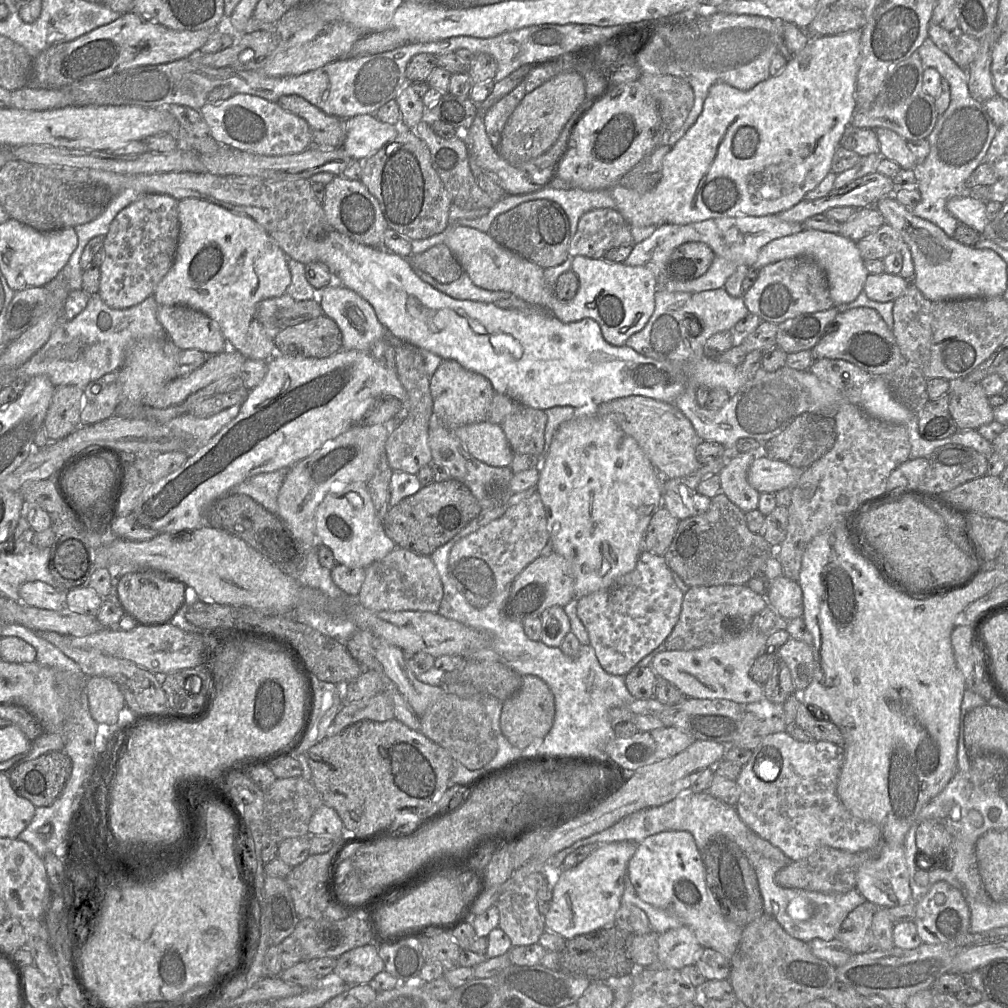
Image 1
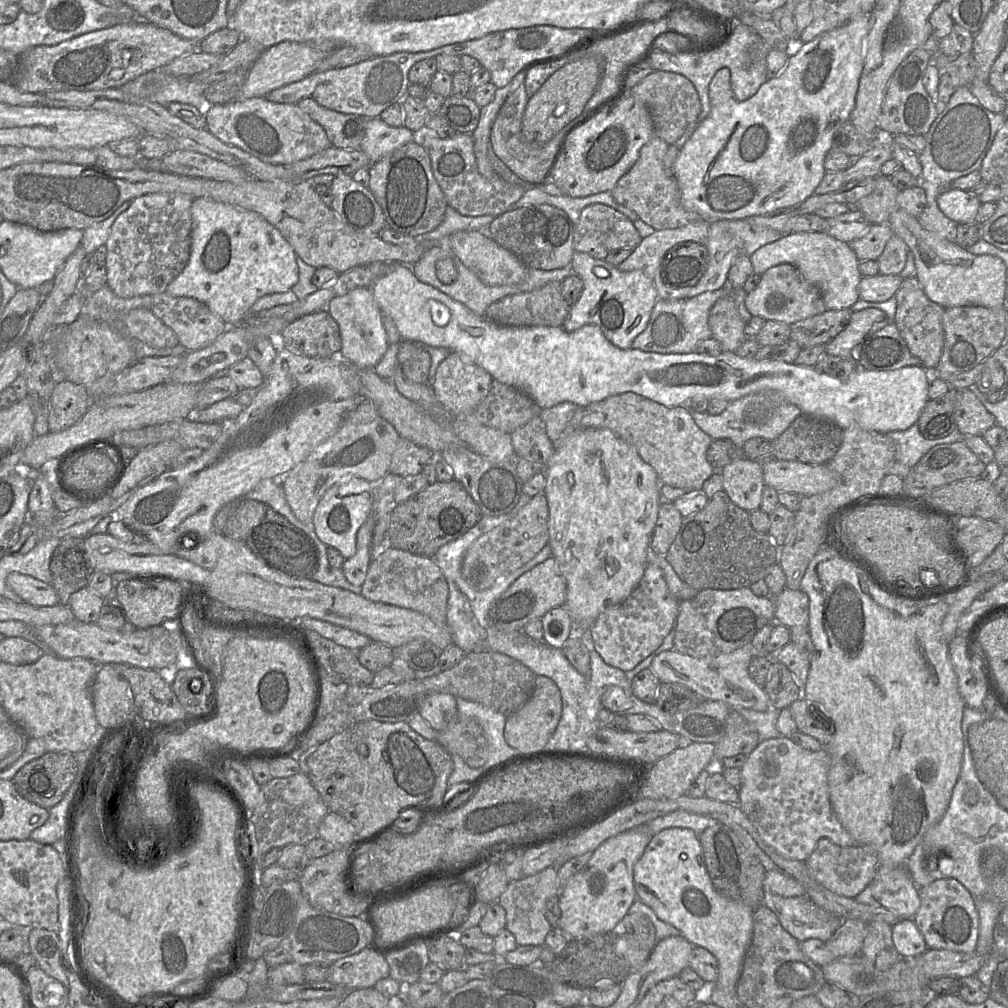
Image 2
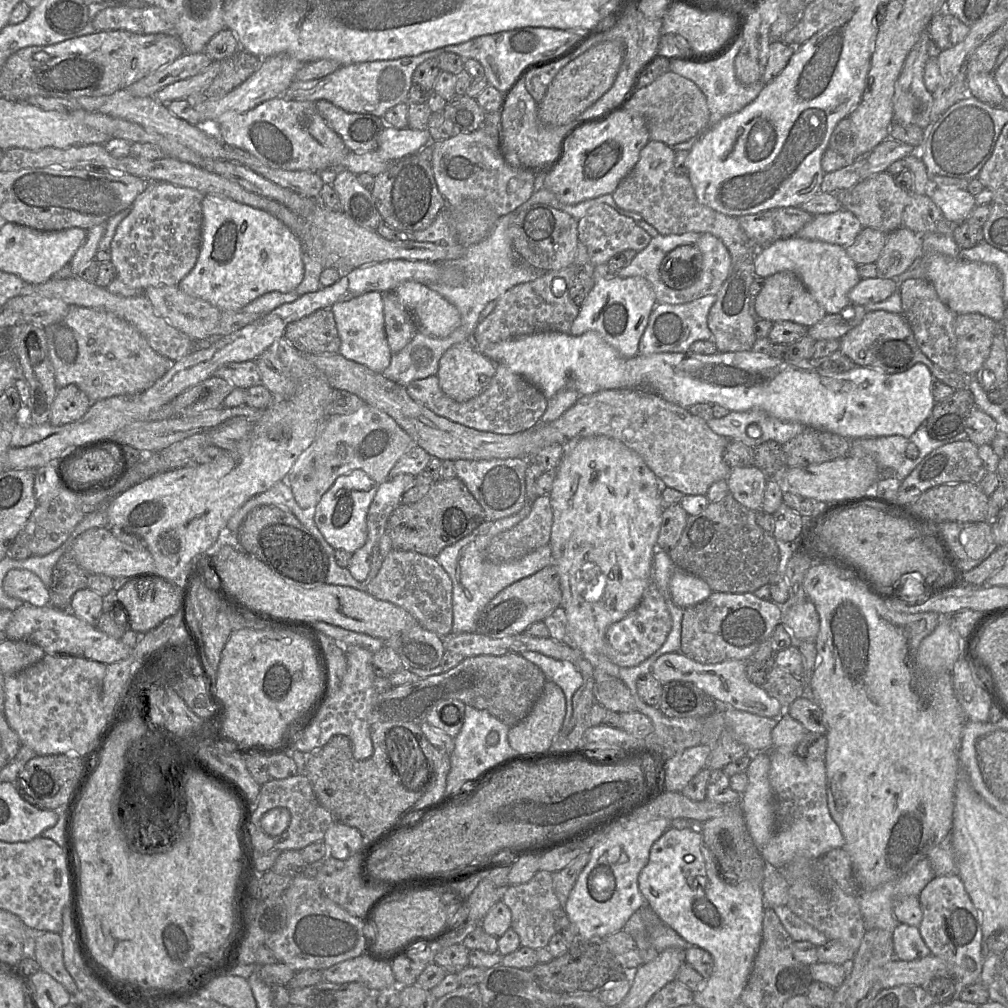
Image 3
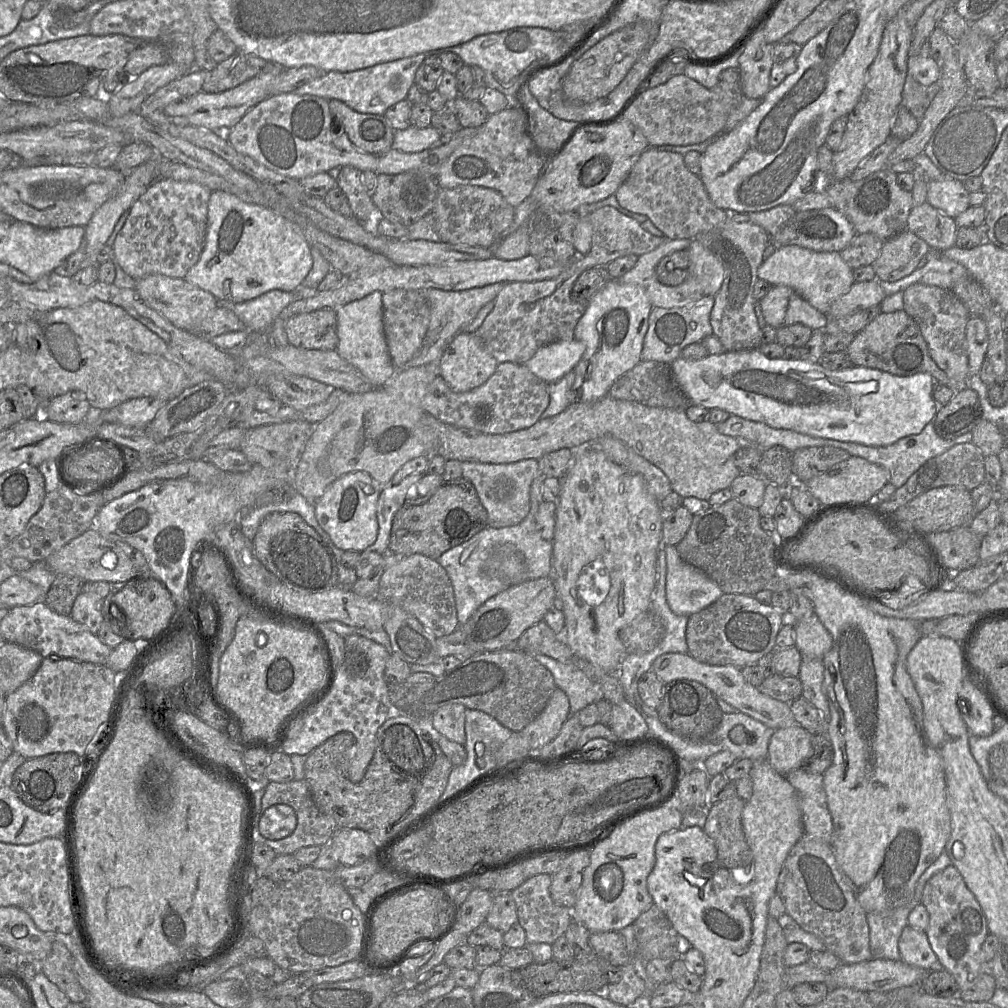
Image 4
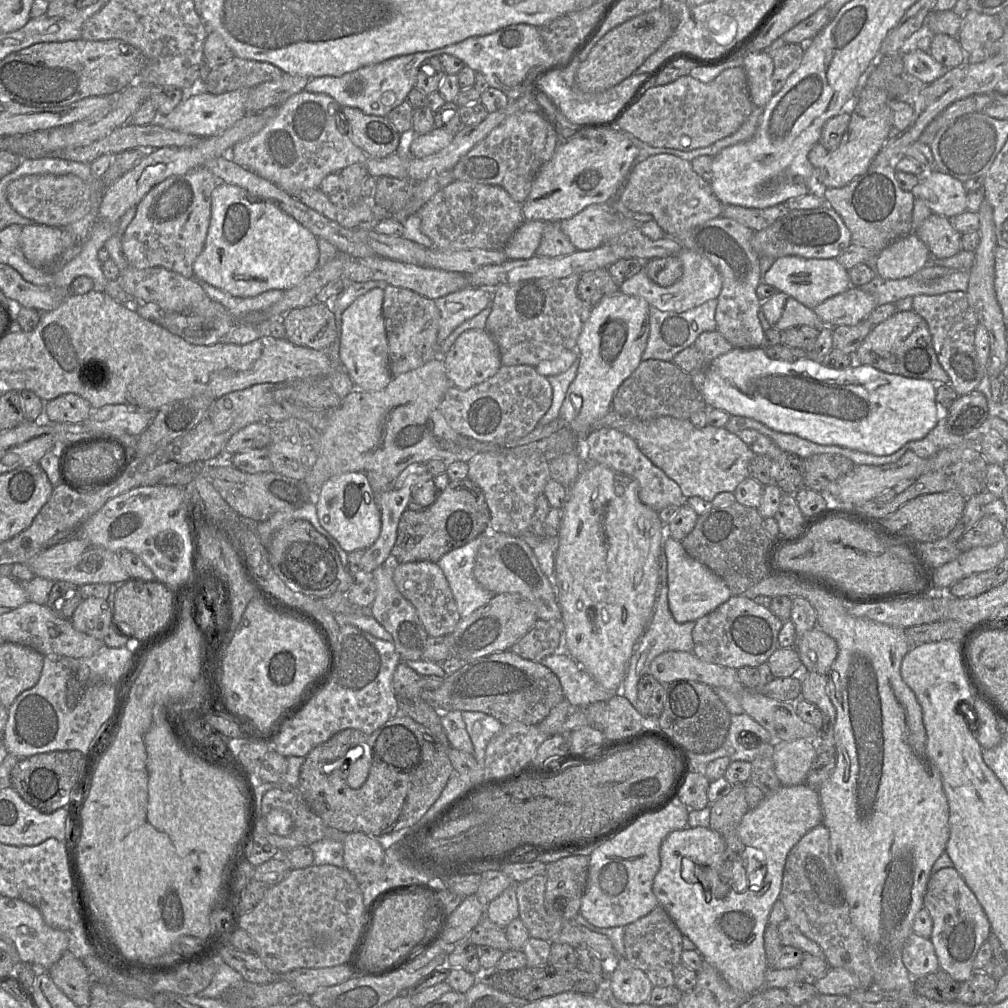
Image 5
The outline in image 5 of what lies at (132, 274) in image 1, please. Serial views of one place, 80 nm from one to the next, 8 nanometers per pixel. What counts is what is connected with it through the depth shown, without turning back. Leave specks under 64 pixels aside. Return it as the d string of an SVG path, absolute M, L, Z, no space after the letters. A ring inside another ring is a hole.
M201 167L171 176L153 187L136 205L135 217L120 238L128 264L137 269L162 267L194 278L193 264L205 245L211 217L211 195L218 183L210 170Z

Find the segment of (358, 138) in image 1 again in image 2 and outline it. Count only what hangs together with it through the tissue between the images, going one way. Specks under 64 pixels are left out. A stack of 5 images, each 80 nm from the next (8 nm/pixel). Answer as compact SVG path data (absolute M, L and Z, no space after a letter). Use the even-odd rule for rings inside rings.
M379 117L368 118L360 150L367 154L371 162L374 163L416 139L418 139L417 134L404 126L392 127Z

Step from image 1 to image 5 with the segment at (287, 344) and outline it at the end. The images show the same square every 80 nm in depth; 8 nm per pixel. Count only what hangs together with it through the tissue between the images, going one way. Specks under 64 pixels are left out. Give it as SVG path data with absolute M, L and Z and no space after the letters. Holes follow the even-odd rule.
M331 302L295 308L283 317L283 324L286 339L298 346L326 350L338 337Z

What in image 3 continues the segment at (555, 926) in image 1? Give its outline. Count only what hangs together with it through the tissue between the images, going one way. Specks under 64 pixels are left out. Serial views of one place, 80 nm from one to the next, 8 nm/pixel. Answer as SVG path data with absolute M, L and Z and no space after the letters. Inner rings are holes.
M661 818L635 828L613 827L592 849L588 864L563 906L580 939L604 939L622 931L632 914L646 905L639 890L638 877L649 861L652 845L670 828L670 824L670 820Z

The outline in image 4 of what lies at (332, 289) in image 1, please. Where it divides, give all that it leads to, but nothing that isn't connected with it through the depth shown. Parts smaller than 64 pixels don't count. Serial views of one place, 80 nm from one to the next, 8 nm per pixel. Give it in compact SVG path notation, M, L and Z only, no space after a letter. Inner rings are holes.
M375 291L336 310L338 354L356 367L374 386L381 388L398 371L391 360L383 325L383 293Z

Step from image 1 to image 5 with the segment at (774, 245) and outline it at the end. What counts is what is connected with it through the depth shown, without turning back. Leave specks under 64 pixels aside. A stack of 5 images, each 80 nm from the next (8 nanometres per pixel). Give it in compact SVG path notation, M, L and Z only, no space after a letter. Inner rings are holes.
M783 256L775 259L770 269L762 276L762 281L811 309L825 300L845 292L851 286L848 270L835 258L808 259L799 256Z

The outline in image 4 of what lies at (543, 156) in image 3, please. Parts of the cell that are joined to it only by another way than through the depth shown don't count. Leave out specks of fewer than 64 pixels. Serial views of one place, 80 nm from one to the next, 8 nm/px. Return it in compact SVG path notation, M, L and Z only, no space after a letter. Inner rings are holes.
M527 82L518 91L516 103L526 113L527 132L539 152L558 148L563 140L577 128L576 122L556 118L542 108L530 93Z

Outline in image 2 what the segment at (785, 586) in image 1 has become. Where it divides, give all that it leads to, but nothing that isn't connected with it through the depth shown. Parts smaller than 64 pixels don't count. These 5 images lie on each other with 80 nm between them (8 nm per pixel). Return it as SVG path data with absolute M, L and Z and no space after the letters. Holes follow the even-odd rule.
M785 587L774 600L774 622L786 627L809 624L809 598L801 589Z

